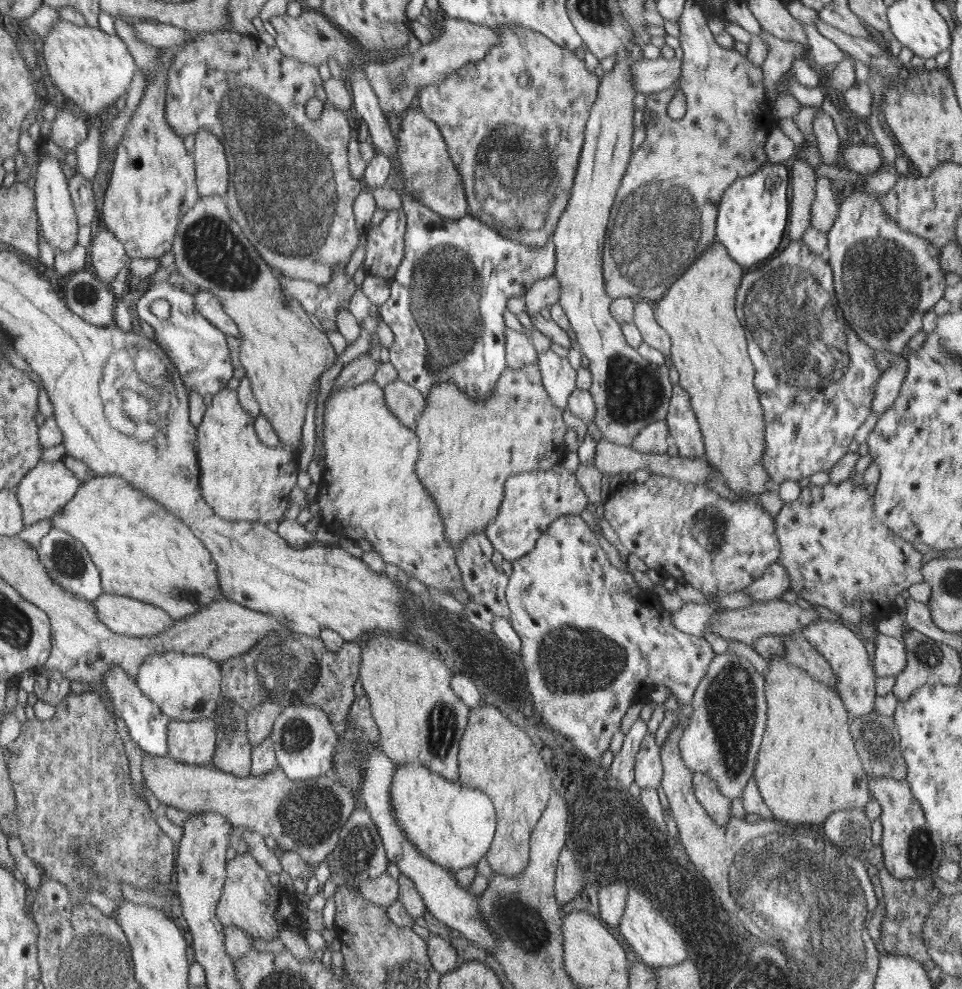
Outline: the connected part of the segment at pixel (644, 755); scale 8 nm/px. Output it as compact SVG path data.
M646 733L636 755L635 782L644 788L658 788L663 777L662 750L656 734Z

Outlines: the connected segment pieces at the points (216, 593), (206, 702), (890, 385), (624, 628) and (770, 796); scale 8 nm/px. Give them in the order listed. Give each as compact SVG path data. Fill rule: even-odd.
M96 476L82 482L74 498L63 511L51 518L52 528L64 530L80 539L101 576L103 593L126 596L163 608L175 621L195 615L208 604L222 600L219 565L206 545L175 514L168 513L156 500L130 485L122 477Z
M156 652L148 656L135 683L172 721L192 722L212 716L223 693L220 692L218 664L211 657L192 653Z
M901 355L880 375L880 379L876 381L876 391L874 391L871 412L881 415L886 412L887 408L892 406L900 392L907 370L908 360L905 355Z
M579 514L560 516L555 523L550 525L547 531L540 535L534 550L515 560L512 564L513 571L505 591L508 609L510 609L509 621L521 640L521 656L524 662L524 670L526 670L526 686L528 686L528 692L532 694L532 698L534 698L534 712L540 716L540 720L544 720L543 724L546 727L562 734L562 736L566 736L580 752L586 754L588 758L596 760L596 758L601 758L602 755L606 754L606 750L610 748L612 736L620 728L620 722L622 722L620 718L624 718L626 708L632 706L634 698L644 688L652 688L654 684L656 686L661 684L666 688L670 688L680 703L692 702L696 688L702 682L704 676L707 675L711 663L715 660L716 654L712 649L712 645L703 636L694 636L678 630L672 623L672 611L670 609L666 610L666 607L664 607L664 612L658 612L654 608L654 604L650 602L650 598L648 598L648 606L644 606L646 604L644 602L646 594L644 594L644 590L638 588L636 580L632 578L633 574L620 572L618 568L608 562L606 550L602 550L598 546L596 536L592 534L592 530L588 528L588 524L580 518Z
M772 656L768 667L765 680L767 724L754 776L766 806L782 822L813 824L824 823L836 810L864 809L871 798L866 783L868 776L854 749L854 739L849 730L850 714L837 691L814 680L802 668L788 664L784 656Z

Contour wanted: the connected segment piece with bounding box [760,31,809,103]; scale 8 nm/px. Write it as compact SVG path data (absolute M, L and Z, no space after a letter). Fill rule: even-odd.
M761 32L761 38L770 46L770 52L762 64L764 70L764 84L767 85L768 100L772 103L778 98L778 84L782 76L790 70L794 57L808 56L804 46L794 41L784 41L775 38L772 34Z

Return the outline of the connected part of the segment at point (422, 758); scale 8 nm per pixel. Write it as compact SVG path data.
M376 633L368 638L363 650L360 682L380 732L381 749L397 766L416 762L450 781L458 781L459 742L470 719L468 705L450 686L450 676L442 660L407 638L397 640L390 633Z

